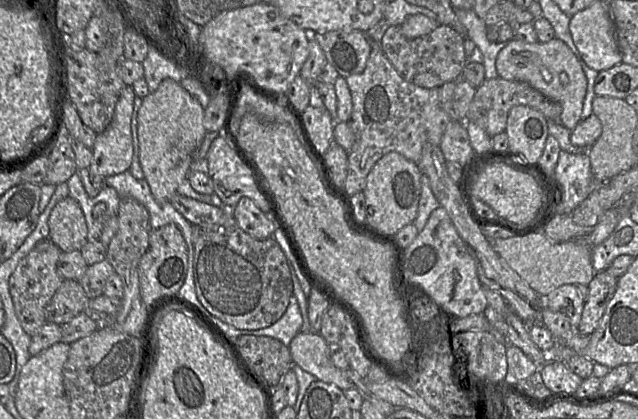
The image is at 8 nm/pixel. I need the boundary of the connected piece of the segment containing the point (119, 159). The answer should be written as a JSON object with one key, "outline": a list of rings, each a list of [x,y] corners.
{"outline":[[[126,86],[110,125],[97,135],[89,167],[93,175],[106,178],[130,169],[134,153],[131,119],[135,97],[133,87]]]}

